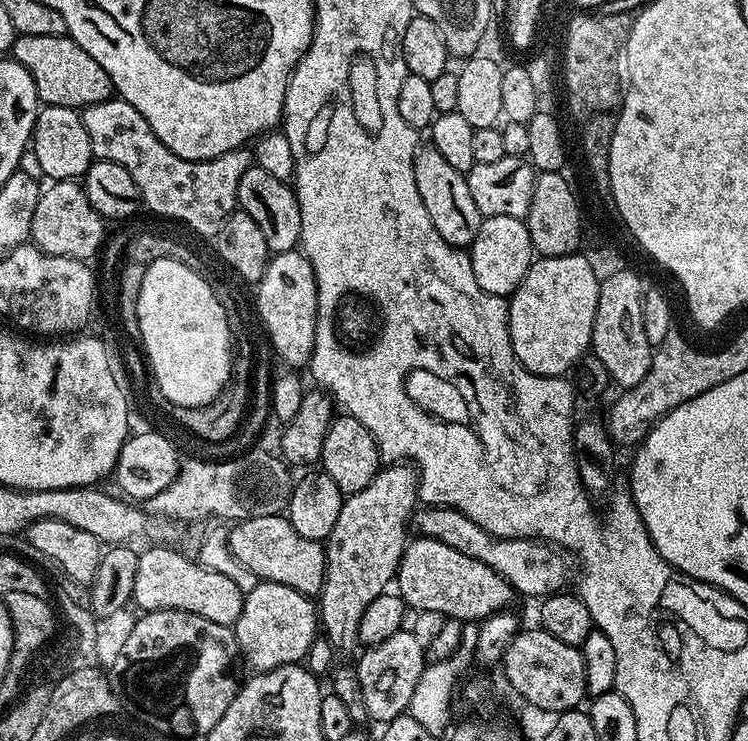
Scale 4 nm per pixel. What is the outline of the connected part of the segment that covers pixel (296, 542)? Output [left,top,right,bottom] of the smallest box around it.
[228,515,325,597]

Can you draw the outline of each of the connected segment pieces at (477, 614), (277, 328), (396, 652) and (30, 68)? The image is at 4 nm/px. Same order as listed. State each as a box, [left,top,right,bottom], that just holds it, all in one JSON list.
[[395,536,518,622],[255,251,318,370],[354,630,426,722],[10,35,114,110]]

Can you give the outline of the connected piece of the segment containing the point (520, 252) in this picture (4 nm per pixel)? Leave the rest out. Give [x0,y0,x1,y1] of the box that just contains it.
[470,216,534,297]

